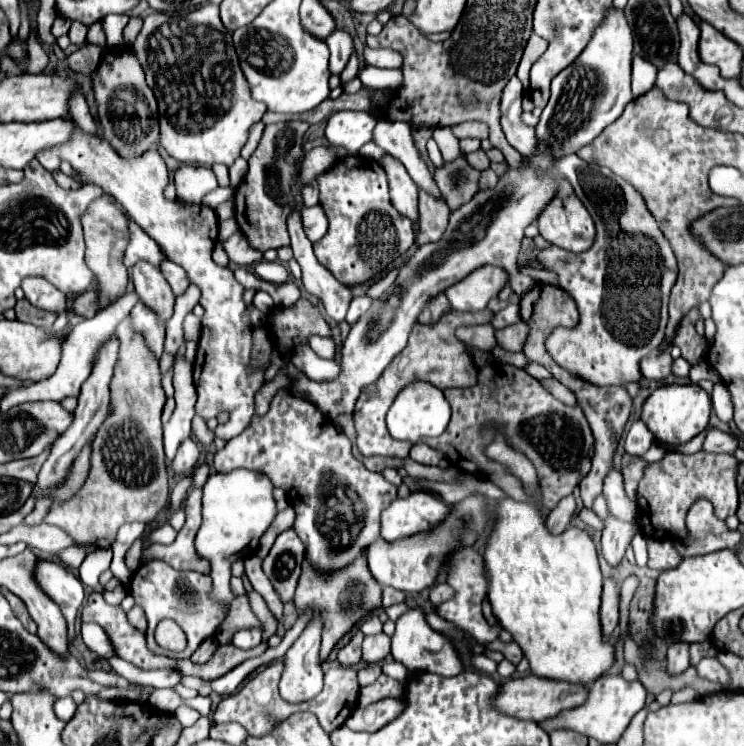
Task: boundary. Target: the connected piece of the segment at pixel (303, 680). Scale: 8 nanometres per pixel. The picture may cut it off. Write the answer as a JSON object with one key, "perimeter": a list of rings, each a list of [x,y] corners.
{"perimeter":[[[312,620],[284,656],[284,672],[278,684],[280,696],[298,704],[314,698],[322,690],[322,666],[318,660],[322,622]]]}

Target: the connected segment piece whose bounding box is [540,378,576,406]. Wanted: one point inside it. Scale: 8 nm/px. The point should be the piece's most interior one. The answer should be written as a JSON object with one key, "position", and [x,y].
{"position":[560,391]}

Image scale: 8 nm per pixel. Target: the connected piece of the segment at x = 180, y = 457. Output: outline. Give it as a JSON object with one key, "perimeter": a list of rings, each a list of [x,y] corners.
{"perimeter":[[[186,438],[186,442],[182,442],[182,446],[178,448],[178,454],[172,462],[174,472],[176,474],[190,474],[198,456],[200,456],[200,444],[194,438]]]}

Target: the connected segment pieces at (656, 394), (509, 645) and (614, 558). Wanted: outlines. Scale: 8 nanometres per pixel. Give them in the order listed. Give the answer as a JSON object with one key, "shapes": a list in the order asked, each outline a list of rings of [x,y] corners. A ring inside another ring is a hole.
{"shapes":[[[[664,384],[646,398],[640,418],[642,422],[646,422],[654,438],[670,448],[686,444],[694,436],[698,436],[708,426],[710,410],[712,410],[710,396],[698,384]]],[[[494,640],[494,642],[482,644],[482,646],[486,646],[488,650],[498,650],[498,652],[502,652],[504,658],[510,660],[514,666],[522,660],[522,650],[518,648],[516,642],[500,642],[500,640]]],[[[600,494],[594,500],[592,510],[604,522],[604,530],[602,530],[602,552],[604,552],[604,558],[606,558],[608,564],[618,566],[622,562],[624,554],[626,554],[626,548],[630,546],[630,542],[632,542],[632,538],[636,534],[636,528],[634,528],[634,524],[622,522],[622,520],[618,520],[618,518],[614,518],[610,514],[604,494]]]]}

